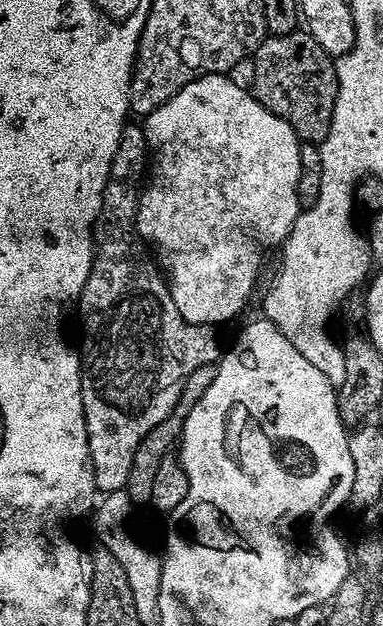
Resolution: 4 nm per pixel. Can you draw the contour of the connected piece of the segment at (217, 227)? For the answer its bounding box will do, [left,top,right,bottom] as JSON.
[133,73,303,327]

